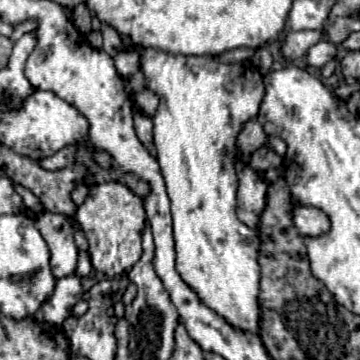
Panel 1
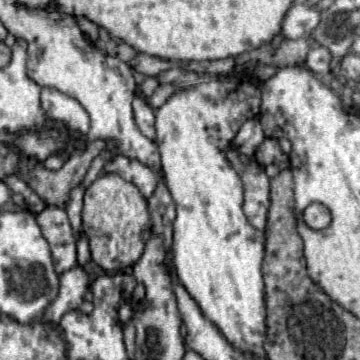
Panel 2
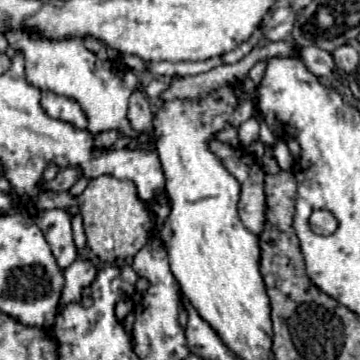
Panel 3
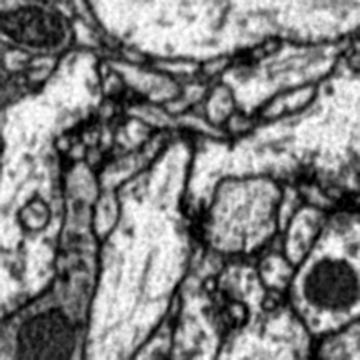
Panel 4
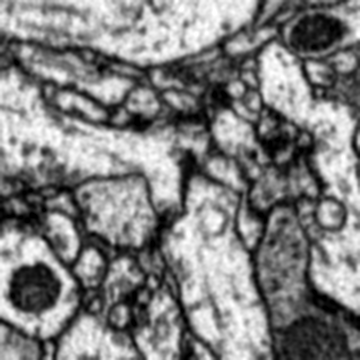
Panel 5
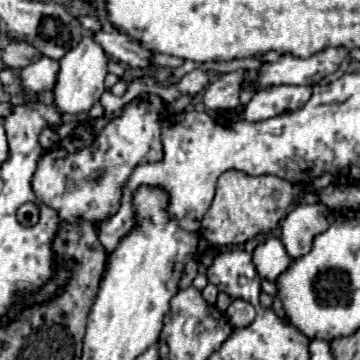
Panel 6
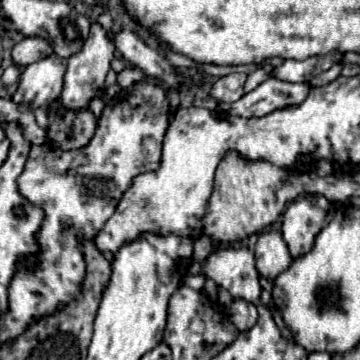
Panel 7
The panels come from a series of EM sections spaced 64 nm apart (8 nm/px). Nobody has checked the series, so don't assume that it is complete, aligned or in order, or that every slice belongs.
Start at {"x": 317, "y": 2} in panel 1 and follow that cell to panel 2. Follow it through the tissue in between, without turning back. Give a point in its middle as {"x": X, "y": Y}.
{"x": 301, "y": 19}

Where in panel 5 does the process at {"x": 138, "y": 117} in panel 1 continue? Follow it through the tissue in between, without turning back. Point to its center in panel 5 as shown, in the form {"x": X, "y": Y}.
{"x": 144, "y": 104}

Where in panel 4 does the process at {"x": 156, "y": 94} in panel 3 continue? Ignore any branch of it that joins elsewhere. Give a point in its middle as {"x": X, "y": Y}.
{"x": 191, "y": 94}

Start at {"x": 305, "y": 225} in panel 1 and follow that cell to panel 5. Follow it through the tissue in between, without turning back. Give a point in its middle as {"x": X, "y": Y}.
{"x": 331, "y": 214}

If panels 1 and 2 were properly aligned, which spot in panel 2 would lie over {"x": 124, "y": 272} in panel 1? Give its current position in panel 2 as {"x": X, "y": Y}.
{"x": 126, "y": 273}

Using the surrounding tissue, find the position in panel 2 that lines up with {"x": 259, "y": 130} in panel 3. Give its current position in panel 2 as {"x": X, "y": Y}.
{"x": 257, "y": 129}

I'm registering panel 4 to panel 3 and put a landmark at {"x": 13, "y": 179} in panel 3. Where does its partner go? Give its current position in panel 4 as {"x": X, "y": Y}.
{"x": 345, "y": 173}

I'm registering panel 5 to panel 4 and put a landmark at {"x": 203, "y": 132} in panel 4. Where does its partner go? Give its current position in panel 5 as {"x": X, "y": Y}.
{"x": 162, "y": 133}

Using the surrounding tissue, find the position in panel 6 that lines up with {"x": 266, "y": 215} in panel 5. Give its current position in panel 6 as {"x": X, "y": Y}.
{"x": 93, "y": 211}

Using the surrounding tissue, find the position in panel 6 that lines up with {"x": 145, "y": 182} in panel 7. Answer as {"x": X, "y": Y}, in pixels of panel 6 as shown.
{"x": 152, "y": 178}

